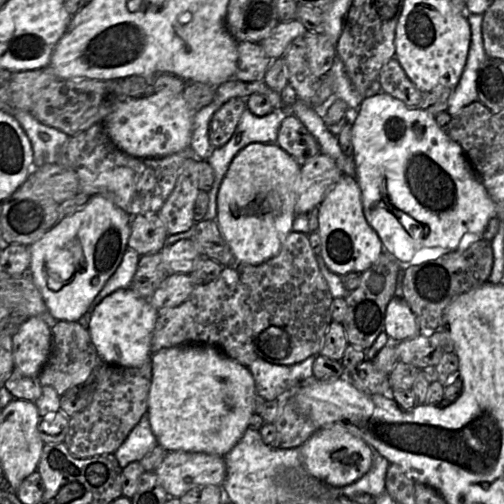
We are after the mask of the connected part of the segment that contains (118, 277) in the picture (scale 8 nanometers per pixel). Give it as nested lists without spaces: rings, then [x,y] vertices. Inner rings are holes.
[[[127,248],[121,263],[114,272],[114,274],[108,279],[104,287],[97,294],[92,301],[88,311],[80,318],[79,323],[84,328],[88,329],[89,318],[94,308],[109,294],[119,289],[126,289],[130,287],[133,276],[137,270],[140,256],[137,252],[131,248]]]

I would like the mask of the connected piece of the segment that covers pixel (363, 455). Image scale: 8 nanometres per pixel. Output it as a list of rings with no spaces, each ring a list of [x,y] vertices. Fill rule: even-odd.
[[[339,425],[317,429],[299,448],[307,473],[331,487],[344,487],[364,476],[372,466],[374,454],[362,439]]]

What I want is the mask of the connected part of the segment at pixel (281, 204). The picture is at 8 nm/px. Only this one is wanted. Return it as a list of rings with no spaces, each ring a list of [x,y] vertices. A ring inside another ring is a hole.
[[[250,143],[233,158],[218,193],[216,221],[236,263],[259,265],[279,253],[293,230],[300,166],[276,143]]]

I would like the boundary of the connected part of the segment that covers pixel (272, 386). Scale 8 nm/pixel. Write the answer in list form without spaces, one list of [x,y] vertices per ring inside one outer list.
[[[258,357],[247,367],[254,378],[256,393],[266,401],[287,399],[301,382],[315,379],[312,371],[315,357],[287,365],[273,364]]]

